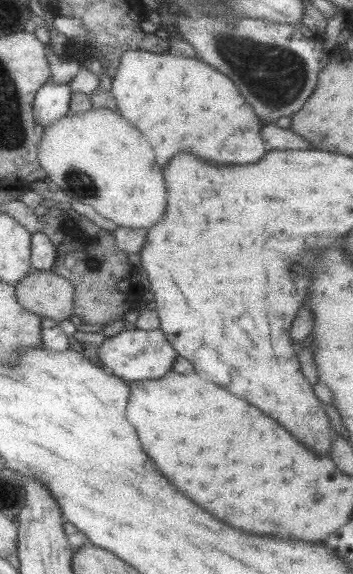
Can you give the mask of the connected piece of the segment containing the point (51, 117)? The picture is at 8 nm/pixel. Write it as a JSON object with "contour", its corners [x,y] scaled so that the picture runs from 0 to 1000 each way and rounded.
{"contour":[[[130,141],[99,160],[88,199],[122,223],[195,195],[195,145]]]}

